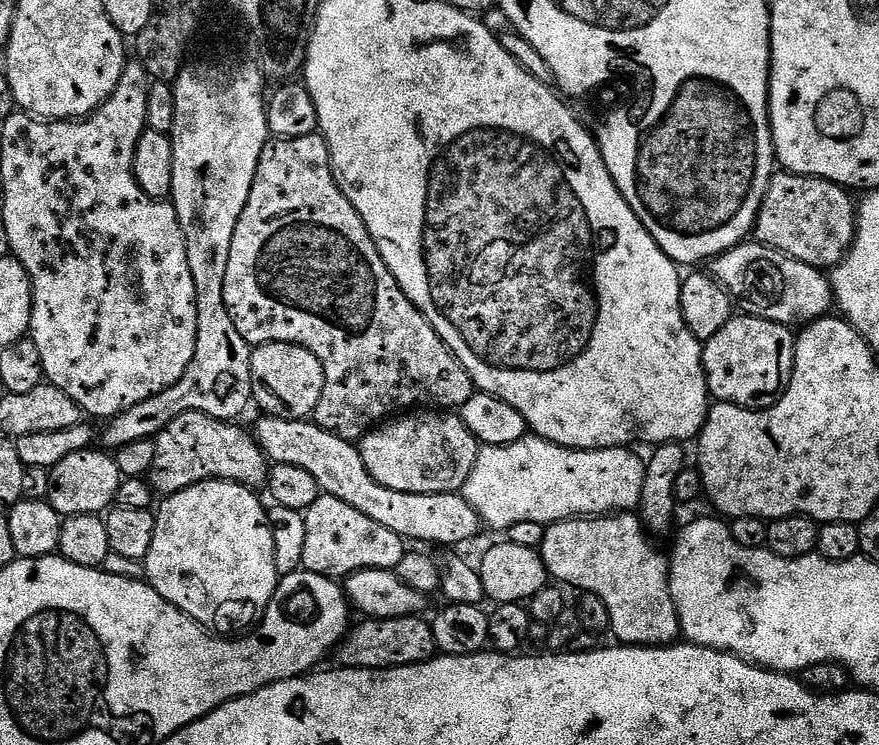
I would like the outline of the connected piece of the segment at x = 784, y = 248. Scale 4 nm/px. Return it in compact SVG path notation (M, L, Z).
M787 170L777 171L756 217L755 239L769 249L784 253L785 257L801 260L821 270L831 269L844 258L856 239L858 212L854 207L854 200L852 204L848 196L851 196L849 189L832 180L823 180L818 176L800 176Z

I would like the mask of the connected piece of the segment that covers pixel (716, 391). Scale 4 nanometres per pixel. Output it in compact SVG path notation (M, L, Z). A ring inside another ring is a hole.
M735 315L705 341L703 366L713 399L747 407L753 405L756 398L781 389L780 370L782 366L788 368L792 365L796 336L789 325L761 316Z

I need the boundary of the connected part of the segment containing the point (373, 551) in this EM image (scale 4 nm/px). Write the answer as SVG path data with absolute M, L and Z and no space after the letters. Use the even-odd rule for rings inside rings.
M327 494L313 501L306 509L304 521L306 546L303 567L307 571L318 572L323 576L342 578L358 567L394 570L398 562L402 562L406 551L405 537L362 514L354 506ZM312 536L316 536L316 544L320 544L320 552L316 552L316 544L312 544ZM360 540L364 540L364 548L360 548Z

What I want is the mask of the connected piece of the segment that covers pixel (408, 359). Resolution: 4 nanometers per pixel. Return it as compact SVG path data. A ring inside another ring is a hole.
M293 136L291 138L269 139L268 145L262 150L260 161L256 167L256 177L252 183L250 196L246 198L246 204L234 226L234 234L230 246L226 249L228 261L224 270L224 298L230 318L234 326L246 338L249 344L268 344L271 340L282 340L288 344L301 344L310 349L322 362L324 371L324 389L314 413L315 423L328 431L335 431L336 435L344 440L359 441L366 430L371 429L377 422L391 417L396 407L400 410L412 410L417 406L435 406L440 410L460 410L465 402L474 394L474 385L470 374L456 361L456 355L442 342L442 338L432 329L430 322L423 312L419 312L412 305L407 294L400 289L400 283L394 278L394 274L386 266L386 262L380 256L372 235L363 224L362 230L354 232L354 220L359 215L354 210L352 203L342 194L342 190L336 185L336 179L332 177L332 165L328 158L328 143L320 136ZM326 204L332 206L332 222L326 224Z

